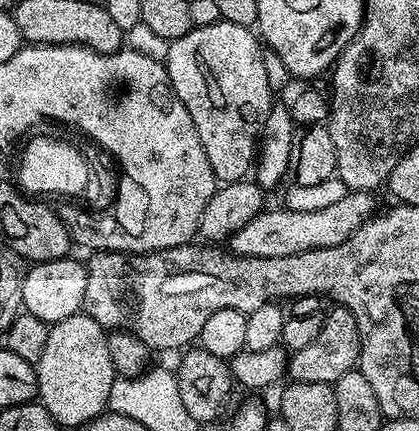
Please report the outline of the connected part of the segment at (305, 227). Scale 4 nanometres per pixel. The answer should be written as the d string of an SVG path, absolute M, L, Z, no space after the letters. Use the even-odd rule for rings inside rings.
M349 191L342 200L312 213L299 213L286 207L266 209L232 235L227 241L228 250L239 256L285 257L342 244L350 233L374 216L374 198L376 196L372 192Z

